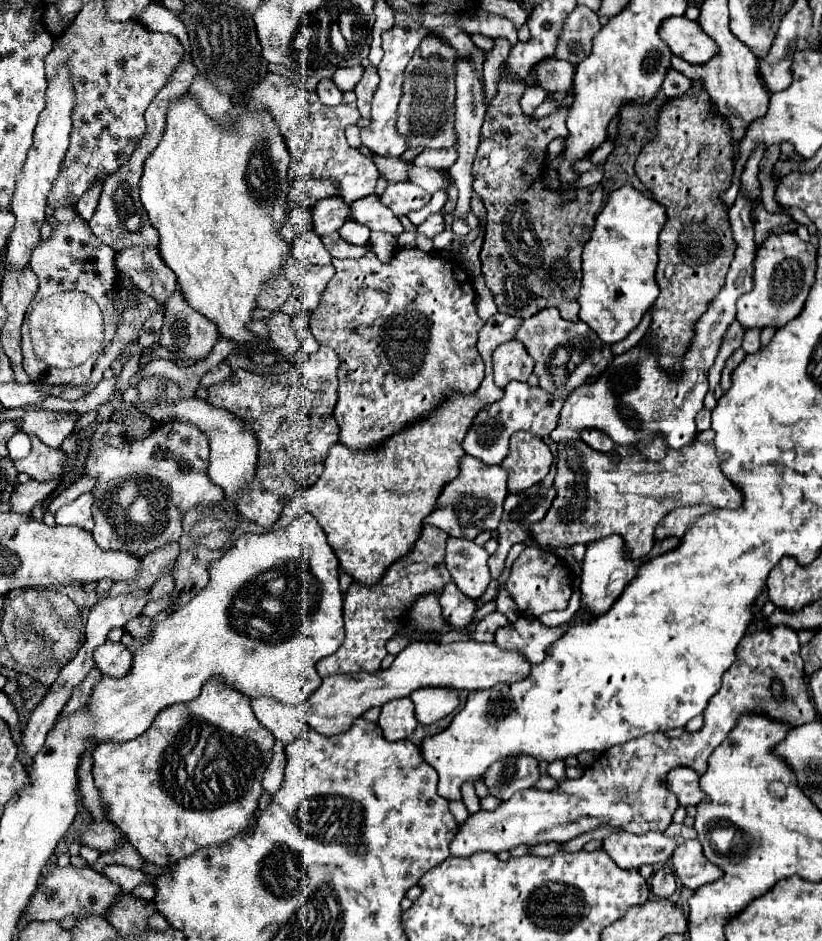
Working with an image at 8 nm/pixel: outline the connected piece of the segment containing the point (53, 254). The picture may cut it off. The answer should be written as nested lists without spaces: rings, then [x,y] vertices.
[[[77,217],[69,225],[61,225],[61,223],[53,225],[51,237],[43,239],[33,249],[29,265],[39,279],[39,291],[33,299],[33,305],[61,291],[83,291],[97,301],[101,317],[103,317],[102,351],[113,339],[117,329],[117,313],[113,309],[113,285],[119,275],[115,267],[115,251],[109,245],[105,245],[99,237],[93,237],[93,231],[85,225],[85,221]]]

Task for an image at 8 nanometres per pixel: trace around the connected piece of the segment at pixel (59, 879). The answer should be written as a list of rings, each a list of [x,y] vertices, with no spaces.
[[[55,867],[51,873],[45,875],[45,879],[41,881],[41,885],[37,887],[37,891],[31,895],[23,915],[27,921],[59,921],[63,917],[73,917],[79,913],[93,913],[93,915],[103,915],[105,909],[115,903],[117,895],[121,893],[121,887],[111,883],[105,875],[95,873],[93,869],[85,867]]]

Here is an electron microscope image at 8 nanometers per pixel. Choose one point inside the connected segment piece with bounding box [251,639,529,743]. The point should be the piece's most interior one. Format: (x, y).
(343, 697)

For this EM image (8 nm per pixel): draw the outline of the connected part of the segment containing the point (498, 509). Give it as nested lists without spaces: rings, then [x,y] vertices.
[[[463,455],[459,475],[443,487],[435,509],[423,519],[423,523],[439,527],[451,537],[475,539],[481,531],[495,529],[499,525],[505,497],[507,497],[507,473],[501,469],[501,465],[487,465],[477,457]]]

